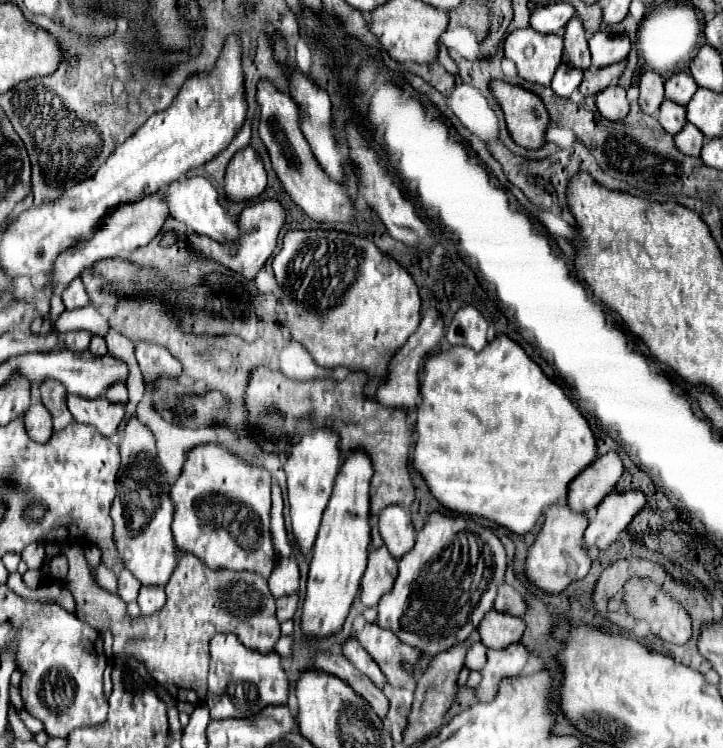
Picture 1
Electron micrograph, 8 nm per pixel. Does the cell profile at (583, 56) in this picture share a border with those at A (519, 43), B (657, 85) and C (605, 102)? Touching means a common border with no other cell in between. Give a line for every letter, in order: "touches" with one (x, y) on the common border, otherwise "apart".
A: touches (562, 47)
B: apart
C: apart

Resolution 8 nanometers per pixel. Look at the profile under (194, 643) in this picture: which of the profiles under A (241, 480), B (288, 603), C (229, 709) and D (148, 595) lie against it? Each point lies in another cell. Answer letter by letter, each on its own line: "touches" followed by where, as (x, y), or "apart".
A: touches (218, 569)
B: touches (275, 612)
C: touches (210, 654)
D: touches (158, 609)

